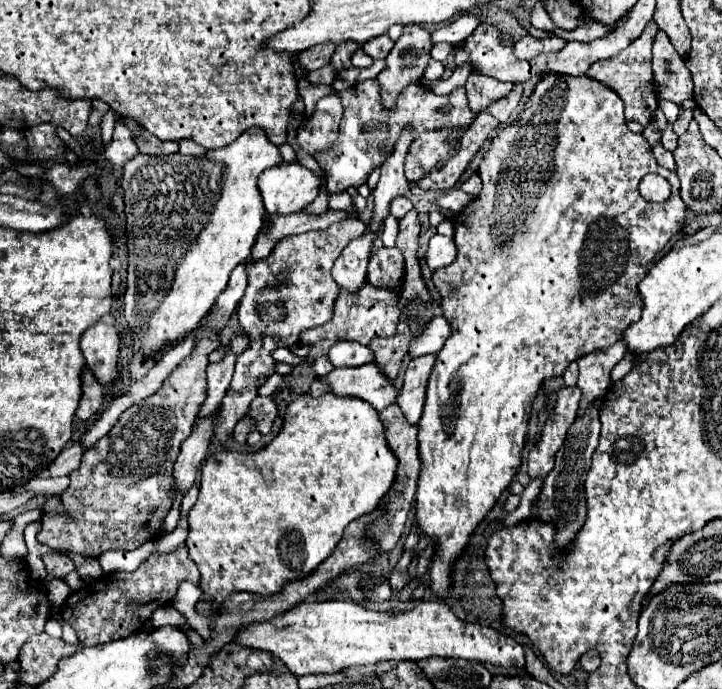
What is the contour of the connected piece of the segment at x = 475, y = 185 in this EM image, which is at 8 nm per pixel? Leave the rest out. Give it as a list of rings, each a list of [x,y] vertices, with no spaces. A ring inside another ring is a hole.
[[[472,174],[468,180],[464,180],[464,182],[460,184],[460,188],[462,188],[466,194],[470,194],[470,196],[476,196],[476,194],[480,192],[480,186],[482,186],[482,180],[478,180],[476,174]]]

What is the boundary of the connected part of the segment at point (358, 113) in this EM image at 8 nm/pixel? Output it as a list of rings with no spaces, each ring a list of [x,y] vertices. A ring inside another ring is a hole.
[[[306,72],[302,76],[302,80],[298,82],[298,90],[306,102],[306,116],[310,118],[314,114],[316,102],[324,96],[336,94],[342,98],[344,104],[344,120],[342,120],[342,128],[338,132],[336,142],[326,148],[326,150],[318,150],[314,152],[316,162],[320,164],[320,168],[326,172],[326,190],[328,196],[336,194],[336,192],[346,192],[348,188],[358,188],[362,184],[366,184],[368,176],[372,174],[374,168],[382,166],[382,162],[394,152],[394,144],[400,138],[402,128],[410,126],[414,138],[418,138],[420,132],[426,130],[458,130],[460,134],[466,132],[470,128],[470,124],[474,122],[476,114],[470,110],[468,100],[466,100],[466,90],[454,88],[450,94],[446,96],[438,96],[434,92],[430,92],[422,82],[414,82],[410,86],[406,86],[394,108],[386,110],[380,98],[380,86],[378,80],[364,80],[354,84],[352,88],[344,90],[344,92],[336,92],[332,86],[310,86],[306,80]],[[452,104],[450,112],[442,112],[444,106]]]

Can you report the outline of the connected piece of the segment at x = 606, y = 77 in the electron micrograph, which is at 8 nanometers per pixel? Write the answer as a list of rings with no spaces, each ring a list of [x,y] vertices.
[[[648,22],[648,26],[644,28],[642,36],[638,40],[634,40],[626,50],[618,52],[616,56],[610,56],[606,60],[598,60],[588,72],[586,76],[592,80],[598,80],[600,84],[608,86],[610,90],[614,90],[620,100],[624,102],[624,116],[626,120],[634,120],[642,126],[648,126],[652,122],[652,114],[658,108],[658,96],[654,90],[654,82],[652,82],[652,70],[650,70],[650,50],[652,50],[652,42],[656,38],[658,26],[656,22]]]

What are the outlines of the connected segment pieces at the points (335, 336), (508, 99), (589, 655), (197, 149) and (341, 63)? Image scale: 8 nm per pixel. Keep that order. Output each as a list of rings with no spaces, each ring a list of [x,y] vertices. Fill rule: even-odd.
[[[364,284],[356,294],[340,292],[334,318],[326,322],[324,326],[302,332],[300,340],[310,342],[310,344],[316,344],[320,340],[356,340],[366,346],[376,336],[384,336],[384,338],[392,336],[396,332],[400,314],[402,310],[398,308],[398,296],[394,296],[390,290],[378,290],[378,288],[372,288],[370,284]]]
[[[516,84],[508,96],[504,96],[504,98],[500,98],[500,100],[494,100],[494,102],[486,108],[486,112],[492,114],[498,122],[504,124],[504,122],[508,122],[512,110],[518,106],[520,98],[522,98],[522,86]]]
[[[590,650],[586,652],[586,656],[580,660],[580,666],[586,670],[586,672],[594,672],[598,666],[600,666],[600,656],[596,650]]]
[[[180,140],[180,154],[206,154],[208,150],[200,144],[196,144],[194,140]]]
[[[346,42],[346,44],[338,44],[336,46],[336,50],[334,50],[334,54],[332,54],[332,58],[330,58],[330,62],[332,62],[332,66],[340,72],[340,70],[348,70],[352,64],[350,64],[350,56],[352,56],[352,52],[354,50],[358,50],[360,46],[358,44],[350,44],[350,42]]]

